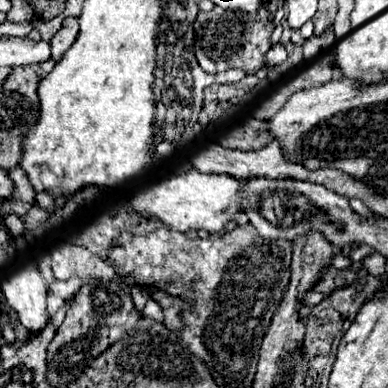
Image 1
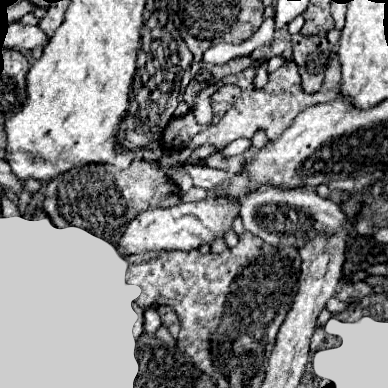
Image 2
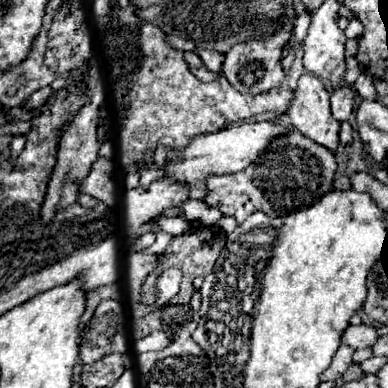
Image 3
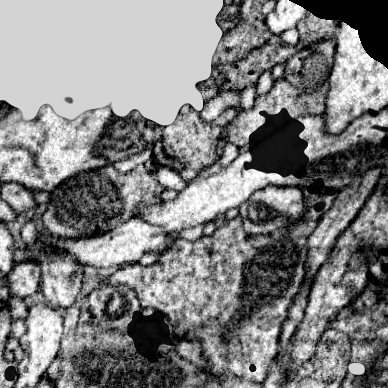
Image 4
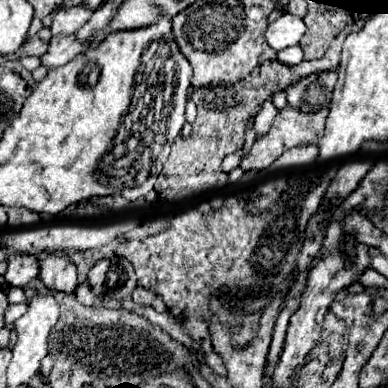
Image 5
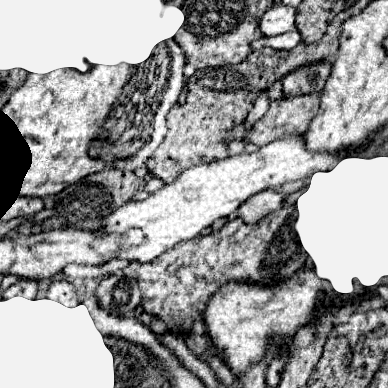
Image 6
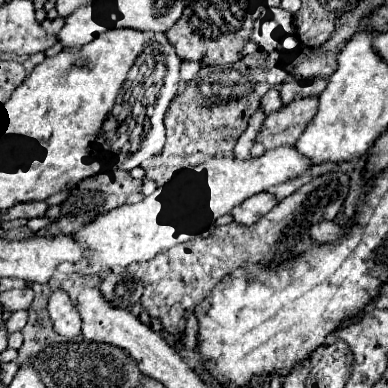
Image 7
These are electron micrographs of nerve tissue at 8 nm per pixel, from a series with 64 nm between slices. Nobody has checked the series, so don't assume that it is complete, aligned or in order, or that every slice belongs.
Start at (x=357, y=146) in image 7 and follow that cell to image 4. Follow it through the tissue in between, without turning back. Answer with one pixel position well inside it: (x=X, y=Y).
(x=372, y=69)

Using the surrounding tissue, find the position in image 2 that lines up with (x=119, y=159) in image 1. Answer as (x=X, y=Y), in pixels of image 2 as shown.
(x=101, y=132)

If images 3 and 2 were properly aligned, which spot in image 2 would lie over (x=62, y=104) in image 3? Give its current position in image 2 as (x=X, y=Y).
(x=331, y=294)

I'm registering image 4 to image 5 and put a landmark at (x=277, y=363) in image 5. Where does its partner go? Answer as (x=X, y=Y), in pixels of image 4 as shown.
(x=279, y=377)

